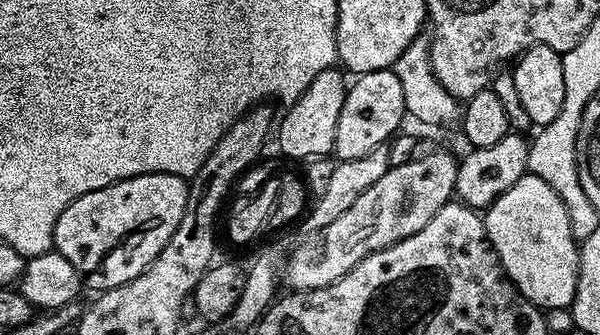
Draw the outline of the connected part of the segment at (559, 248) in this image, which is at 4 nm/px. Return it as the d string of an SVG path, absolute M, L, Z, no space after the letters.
M527 172L510 191L498 195L483 219L500 265L516 290L541 311L569 308L578 287L580 250L566 207L557 193L545 181Z

